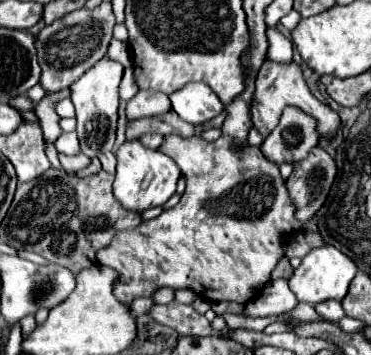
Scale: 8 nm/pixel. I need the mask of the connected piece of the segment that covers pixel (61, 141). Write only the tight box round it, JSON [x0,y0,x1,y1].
[55,131,79,155]

